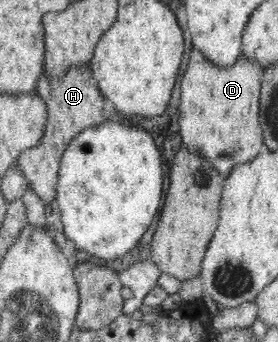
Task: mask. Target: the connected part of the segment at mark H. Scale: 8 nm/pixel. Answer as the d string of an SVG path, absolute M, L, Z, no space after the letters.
M72 65L60 77L47 77L45 71L43 71L38 79L36 92L47 105L44 135L40 139L40 145L28 147L28 149L22 151L23 155L20 155L17 166L29 181L29 189L37 197L40 197L45 205L48 205L56 197L56 181L58 169L64 156L64 149L70 145L70 141L80 131L104 123L104 97L100 93L97 81L93 78L93 71L88 65Z

